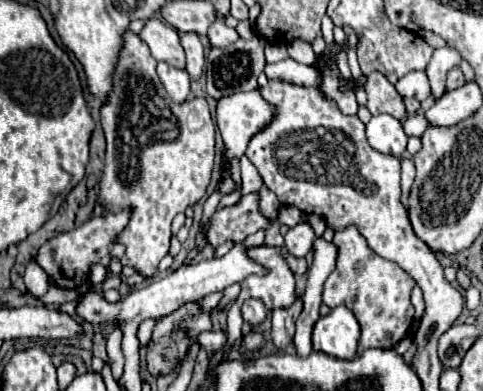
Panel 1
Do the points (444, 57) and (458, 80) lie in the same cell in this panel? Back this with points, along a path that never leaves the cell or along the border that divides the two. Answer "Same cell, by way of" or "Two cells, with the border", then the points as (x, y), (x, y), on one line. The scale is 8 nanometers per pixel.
Two cells, with the border (446, 92), (447, 72), (450, 72), (450, 69), (454, 68), (455, 66), (460, 66)

